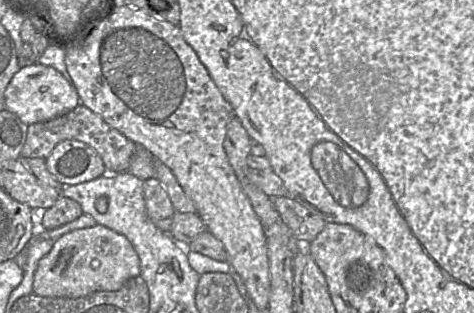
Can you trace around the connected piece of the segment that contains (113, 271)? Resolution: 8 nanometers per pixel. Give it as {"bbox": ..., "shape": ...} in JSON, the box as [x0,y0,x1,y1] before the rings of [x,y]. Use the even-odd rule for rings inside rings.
{"bbox":[33,225,140,297],"shape":[[[103,225],[77,229],[59,237],[51,251],[38,262],[33,281],[33,293],[41,297],[85,297],[99,291],[115,291],[127,281],[140,276],[140,259],[130,241]]]}

